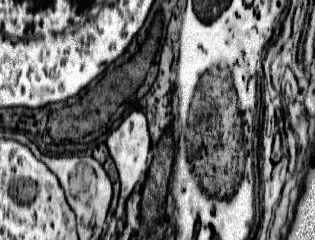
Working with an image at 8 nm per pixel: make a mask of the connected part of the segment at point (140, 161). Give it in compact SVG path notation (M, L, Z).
M140 110L130 112L108 136L106 144L120 174L121 189L117 209L124 211L124 217L118 218L122 223L125 220L126 200L130 198L134 186L146 178L148 172L146 160L150 152L150 132L146 116Z

